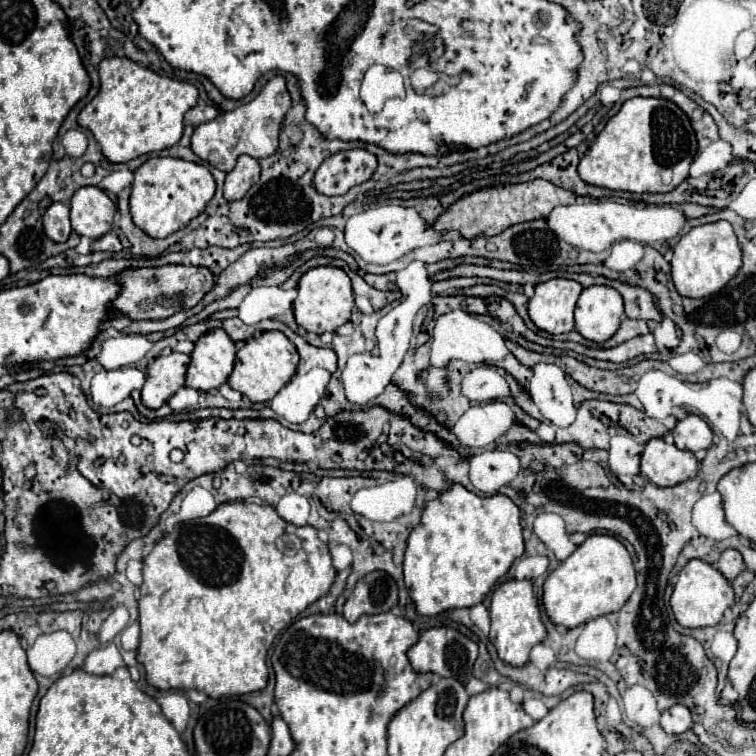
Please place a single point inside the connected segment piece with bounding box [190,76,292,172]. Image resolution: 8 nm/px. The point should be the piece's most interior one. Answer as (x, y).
(252, 128)

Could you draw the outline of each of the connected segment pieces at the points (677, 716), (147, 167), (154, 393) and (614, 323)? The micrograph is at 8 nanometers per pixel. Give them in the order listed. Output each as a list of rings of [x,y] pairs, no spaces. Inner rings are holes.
[[[678,704],[662,714],[660,726],[666,730],[666,734],[684,734],[686,730],[690,730],[694,726],[694,720],[692,720],[690,710],[686,706]]]
[[[168,156],[148,158],[134,172],[132,194],[130,194],[132,222],[150,238],[166,238],[188,226],[188,222],[198,214],[202,214],[206,204],[212,200],[214,190],[216,184],[212,174],[196,162],[186,162]]]
[[[172,352],[168,356],[158,356],[150,362],[146,372],[146,384],[142,388],[142,404],[146,408],[160,408],[170,396],[184,386],[184,376],[190,356]]]
[[[590,286],[580,294],[574,310],[576,332],[580,332],[586,340],[602,344],[616,334],[622,316],[622,296],[614,288]]]

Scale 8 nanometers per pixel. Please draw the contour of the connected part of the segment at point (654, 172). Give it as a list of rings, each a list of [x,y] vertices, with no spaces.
[[[632,98],[626,100],[616,116],[608,120],[604,130],[596,136],[596,142],[584,154],[578,172],[586,184],[602,186],[608,190],[622,190],[634,194],[664,194],[674,190],[682,180],[688,178],[688,168],[696,156],[696,134],[690,126],[688,116],[670,100],[664,98]]]

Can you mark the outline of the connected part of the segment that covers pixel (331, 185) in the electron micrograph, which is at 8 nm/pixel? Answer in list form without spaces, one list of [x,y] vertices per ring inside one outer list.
[[[338,152],[326,158],[314,174],[314,188],[324,196],[346,194],[352,186],[366,182],[376,170],[376,156]]]

